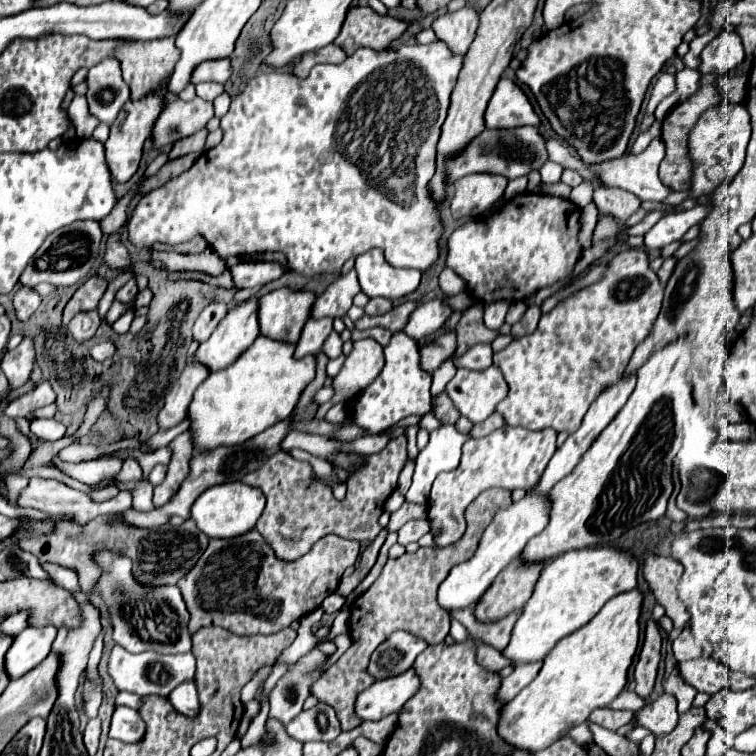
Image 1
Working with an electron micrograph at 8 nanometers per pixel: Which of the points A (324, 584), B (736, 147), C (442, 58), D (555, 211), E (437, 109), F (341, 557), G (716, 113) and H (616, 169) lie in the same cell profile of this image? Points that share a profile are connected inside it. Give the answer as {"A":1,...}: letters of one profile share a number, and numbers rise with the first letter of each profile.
{"A":1,"B":2,"C":3,"D":4,"E":3,"F":1,"G":2,"H":5}

